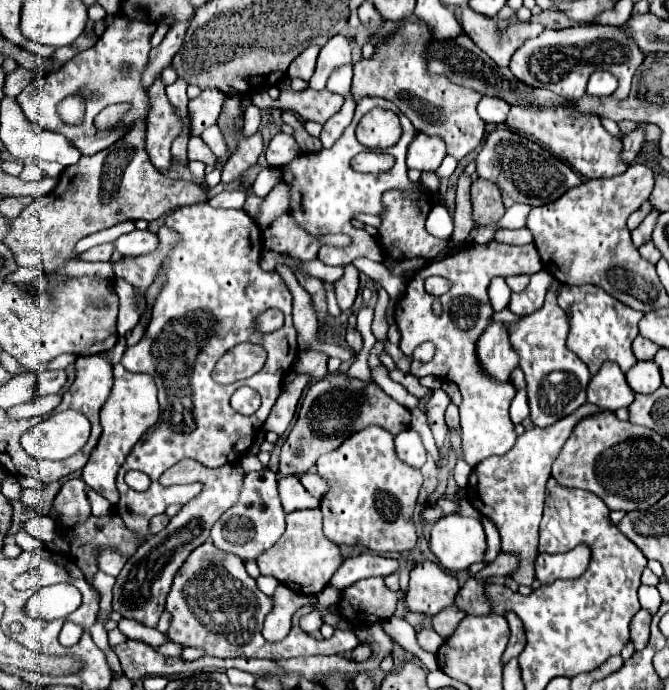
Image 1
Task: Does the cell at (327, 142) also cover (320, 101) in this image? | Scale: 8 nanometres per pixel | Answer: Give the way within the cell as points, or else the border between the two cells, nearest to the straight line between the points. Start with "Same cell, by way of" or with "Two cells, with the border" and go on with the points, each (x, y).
Two cells, with the border (323, 125), (327, 123), (327, 121), (330, 120), (332, 116), (335, 116), (342, 109), (345, 97)

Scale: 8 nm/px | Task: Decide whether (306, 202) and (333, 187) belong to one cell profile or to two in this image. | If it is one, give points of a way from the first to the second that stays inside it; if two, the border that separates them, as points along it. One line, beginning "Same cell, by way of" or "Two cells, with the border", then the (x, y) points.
Same cell, by way of (310, 204)

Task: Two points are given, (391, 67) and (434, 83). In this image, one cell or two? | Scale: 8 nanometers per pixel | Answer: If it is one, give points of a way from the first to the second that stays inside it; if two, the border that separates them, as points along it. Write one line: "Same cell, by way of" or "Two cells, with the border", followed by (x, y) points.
Same cell, by way of (410, 77)

